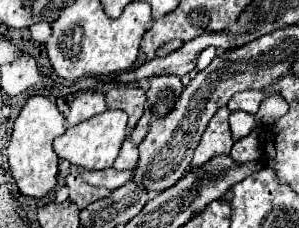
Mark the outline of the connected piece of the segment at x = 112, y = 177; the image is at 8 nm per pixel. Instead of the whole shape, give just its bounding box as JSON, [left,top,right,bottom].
[79,168,135,190]

